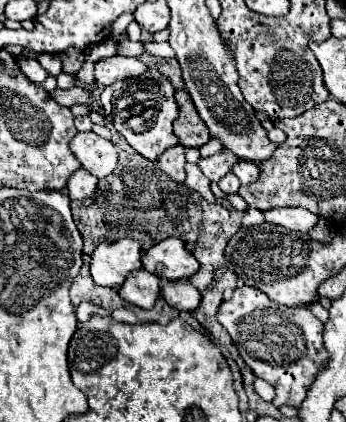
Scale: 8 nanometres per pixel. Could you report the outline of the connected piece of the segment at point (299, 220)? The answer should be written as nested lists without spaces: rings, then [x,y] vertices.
[[[272,208],[264,212],[266,222],[284,226],[296,232],[310,232],[316,228],[316,214],[308,212],[306,208]]]

